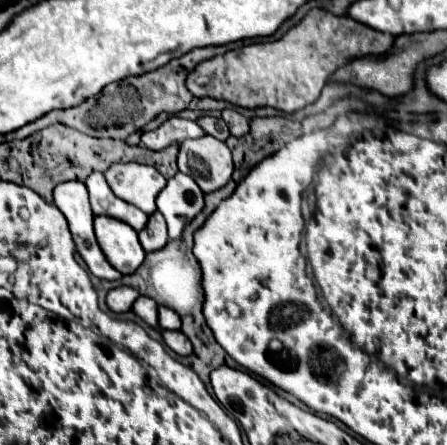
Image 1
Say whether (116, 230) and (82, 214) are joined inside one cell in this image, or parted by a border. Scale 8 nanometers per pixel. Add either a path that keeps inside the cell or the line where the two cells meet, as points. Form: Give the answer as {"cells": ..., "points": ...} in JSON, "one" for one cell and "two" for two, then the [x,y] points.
{"cells":"two","points":[[95,216],[94,231],[96,239],[100,244],[100,249],[104,252],[110,265],[123,276]]}

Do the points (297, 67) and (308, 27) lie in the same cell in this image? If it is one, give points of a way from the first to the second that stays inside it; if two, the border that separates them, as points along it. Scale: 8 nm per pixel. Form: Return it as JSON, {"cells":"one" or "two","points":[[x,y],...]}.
{"cells":"one","points":[[301,47]]}

